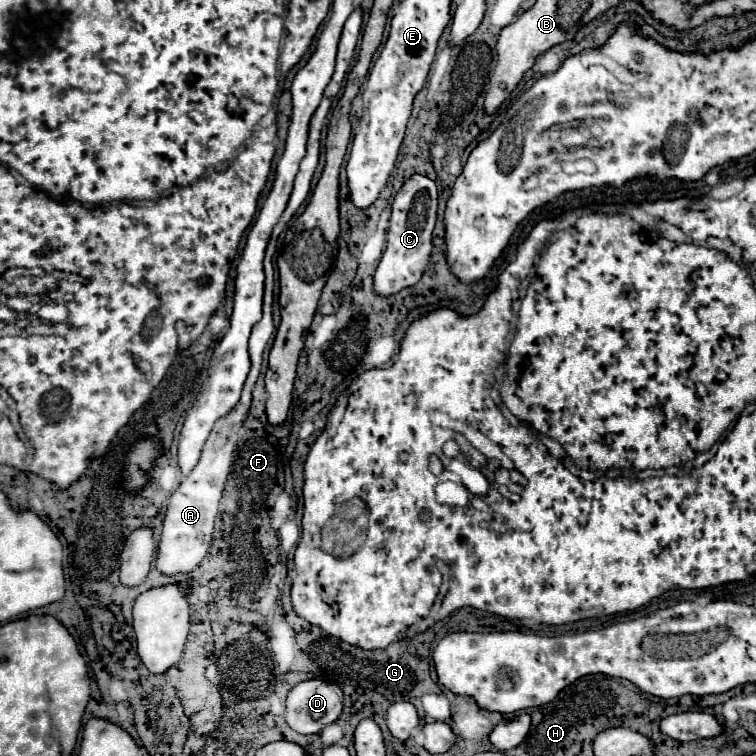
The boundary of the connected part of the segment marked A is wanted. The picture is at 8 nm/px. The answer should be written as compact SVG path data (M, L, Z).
M265 265L265 297L263 297L263 319L253 327L251 337L249 337L249 357L251 357L251 371L249 377L243 385L243 393L239 403L225 415L221 417L205 447L201 453L201 459L197 463L197 467L191 471L191 475L187 479L183 479L183 483L179 485L179 489L171 495L169 501L169 509L165 513L165 521L163 521L163 533L159 539L159 553L157 553L157 561L155 567L163 573L163 575L179 575L179 573L191 573L207 555L209 545L211 545L211 537L213 537L213 523L215 523L215 515L217 515L217 507L219 507L219 499L223 495L223 487L229 475L229 467L235 455L235 445L237 445L237 429L243 425L247 413L249 413L249 405L251 405L251 391L253 385L259 377L261 371L261 363L263 363L263 351L275 331L273 327L273 317L271 317L271 303L273 303L273 265Z

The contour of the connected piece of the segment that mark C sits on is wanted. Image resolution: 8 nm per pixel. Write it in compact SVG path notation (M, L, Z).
M415 173L403 183L393 201L393 213L387 229L387 249L373 277L375 295L381 297L395 295L405 287L413 287L421 279L423 271L429 265L433 249L431 233L435 227L435 217L437 217L437 185L429 177Z

